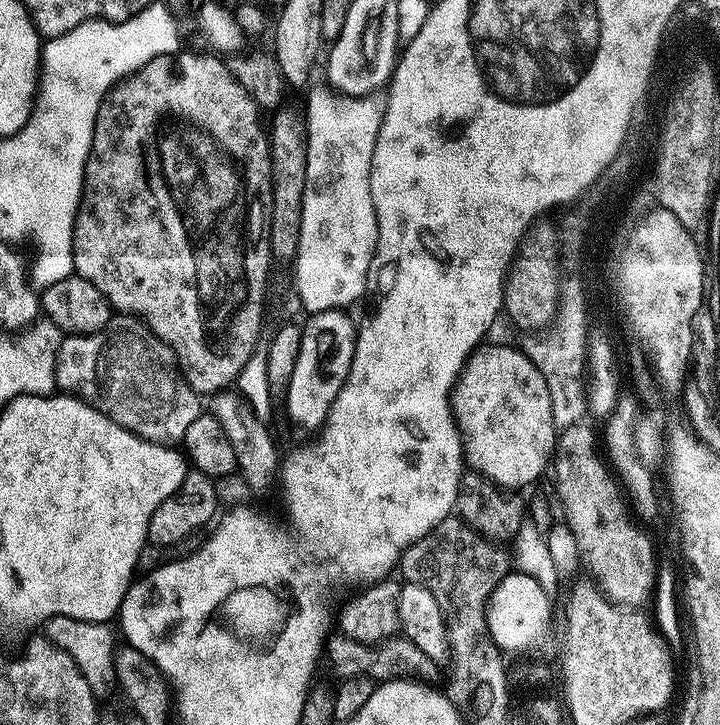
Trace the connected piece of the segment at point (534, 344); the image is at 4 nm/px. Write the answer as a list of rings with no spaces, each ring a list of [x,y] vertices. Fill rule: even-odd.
[[[570,291],[562,292],[550,323],[539,330],[529,331],[522,343],[523,352],[528,355],[530,362],[534,362],[534,366],[538,366],[542,378],[546,378],[546,390],[550,390],[550,414],[554,414],[557,430],[581,423],[588,412],[588,401],[584,397],[590,335],[588,323],[590,317],[586,303]]]

